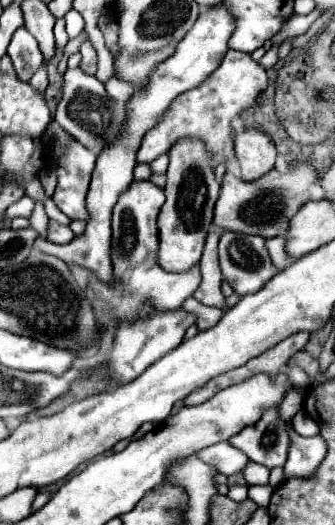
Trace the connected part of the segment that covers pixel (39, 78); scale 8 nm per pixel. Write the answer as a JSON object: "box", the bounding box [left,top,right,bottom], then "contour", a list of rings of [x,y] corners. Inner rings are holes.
{"box":[28,69,48,93],"contour":[[[38,69],[34,75],[32,75],[32,79],[28,81],[34,89],[38,89],[40,93],[44,93],[44,89],[48,87],[48,73],[46,73],[46,69]]]}

